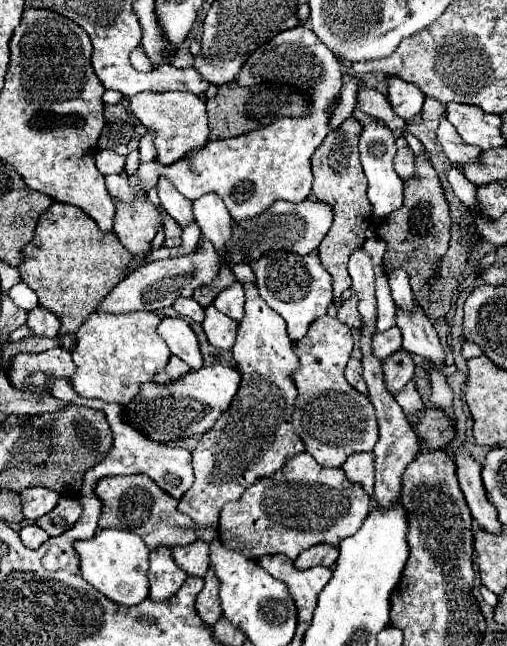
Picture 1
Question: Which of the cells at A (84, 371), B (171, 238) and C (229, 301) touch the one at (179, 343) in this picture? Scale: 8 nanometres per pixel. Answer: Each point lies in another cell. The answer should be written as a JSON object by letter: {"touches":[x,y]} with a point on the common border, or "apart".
{"A":{"touches":[162,337]},"B":"apart","C":"apart"}

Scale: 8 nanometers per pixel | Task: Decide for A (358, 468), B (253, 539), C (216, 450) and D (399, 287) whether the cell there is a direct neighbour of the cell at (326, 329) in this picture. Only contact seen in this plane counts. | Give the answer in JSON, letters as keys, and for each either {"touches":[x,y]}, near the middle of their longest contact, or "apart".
{"A":{"touches":[354,453]},"B":{"touches":[318,462]},"C":{"touches":[296,397]},"D":"apart"}

